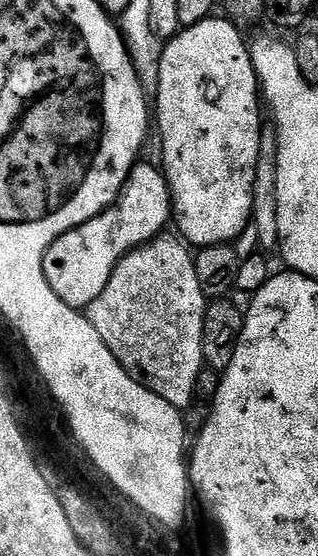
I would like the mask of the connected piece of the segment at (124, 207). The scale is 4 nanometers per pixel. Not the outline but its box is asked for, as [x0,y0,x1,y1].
[44,163,172,310]

